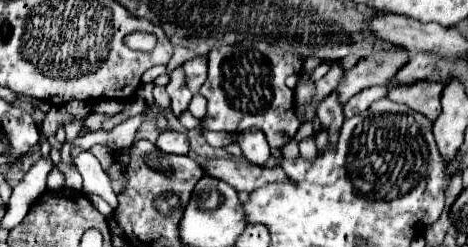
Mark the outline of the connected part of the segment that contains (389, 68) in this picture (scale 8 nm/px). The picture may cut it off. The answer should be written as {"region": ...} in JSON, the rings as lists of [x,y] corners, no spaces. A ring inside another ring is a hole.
{"region":[[[384,49],[372,51],[360,59],[352,69],[348,69],[338,85],[340,103],[346,103],[358,91],[372,85],[388,85],[394,81],[394,75],[408,63],[408,49]]]}

